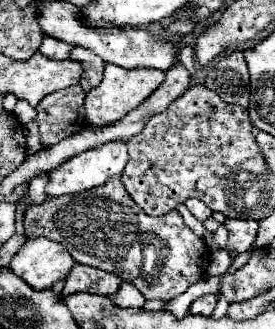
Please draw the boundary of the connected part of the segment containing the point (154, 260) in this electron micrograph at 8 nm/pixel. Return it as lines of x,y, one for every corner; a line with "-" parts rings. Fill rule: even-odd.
120,177
78,195
48,197
42,205
30,207
24,217
28,239
46,237
62,243
74,261
104,271
120,273
146,295
146,299
174,299
204,277
208,249
194,235
174,209
168,215
148,217
126,193

